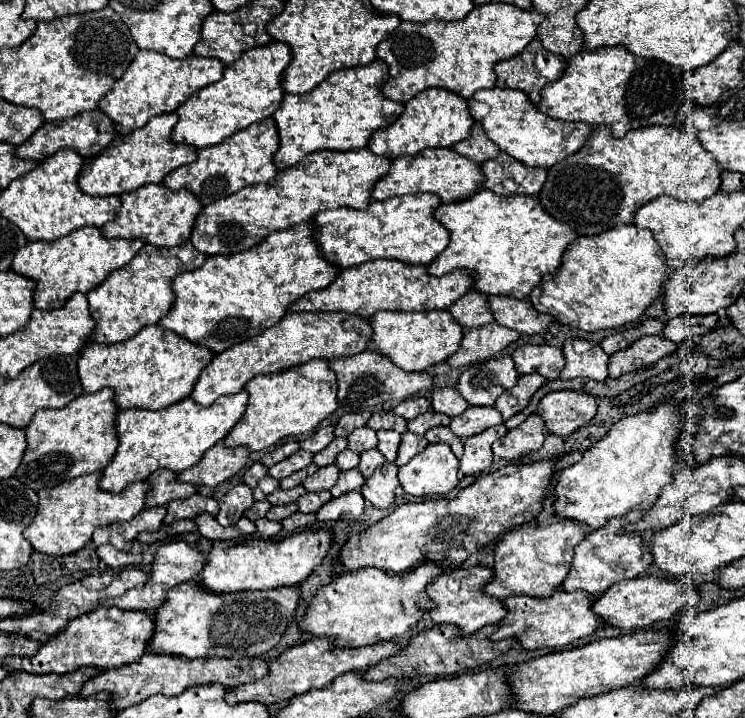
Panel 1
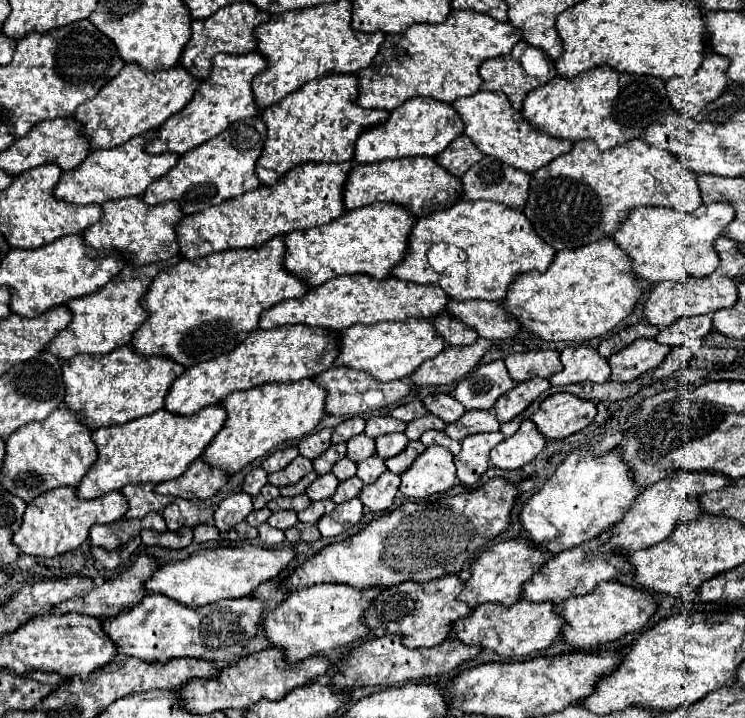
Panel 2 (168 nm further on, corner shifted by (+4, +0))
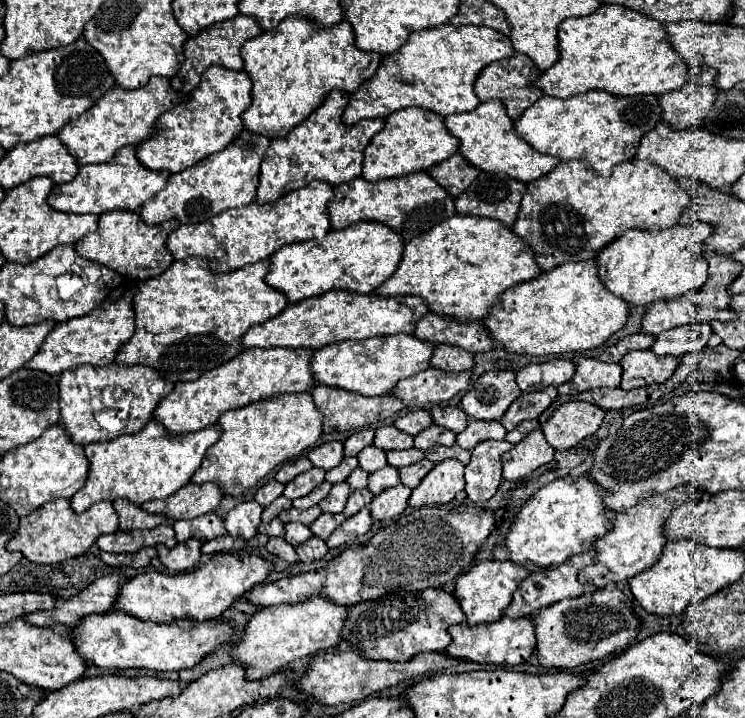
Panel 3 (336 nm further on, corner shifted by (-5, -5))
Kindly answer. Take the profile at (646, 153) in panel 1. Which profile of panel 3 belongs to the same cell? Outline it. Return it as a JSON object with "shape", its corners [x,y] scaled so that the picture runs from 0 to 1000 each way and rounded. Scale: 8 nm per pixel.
{"shape":[[[758,224],[737,244],[707,255],[697,308],[686,322],[713,344],[718,366],[732,380],[761,364],[799,361],[801,350],[842,319],[890,322],[909,313],[925,277],[903,247],[866,224],[831,227],[820,247],[804,247],[785,224]]]}

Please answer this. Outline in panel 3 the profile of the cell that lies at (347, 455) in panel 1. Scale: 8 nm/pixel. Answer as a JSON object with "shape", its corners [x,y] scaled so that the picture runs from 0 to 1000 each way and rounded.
{"shape":[[[479,650],[479,653],[468,662],[466,673],[471,675],[471,681],[487,681],[487,678],[493,678],[493,664],[495,664],[495,659],[487,656],[485,650]]]}

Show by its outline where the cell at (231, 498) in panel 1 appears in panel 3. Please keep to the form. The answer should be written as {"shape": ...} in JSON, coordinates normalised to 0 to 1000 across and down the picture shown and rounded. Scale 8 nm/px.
{"shape":[[[342,698],[321,701],[318,706],[313,706],[302,720],[302,734],[307,745],[329,751],[329,753],[342,748],[345,734],[350,731],[350,714],[353,714],[353,706]]]}

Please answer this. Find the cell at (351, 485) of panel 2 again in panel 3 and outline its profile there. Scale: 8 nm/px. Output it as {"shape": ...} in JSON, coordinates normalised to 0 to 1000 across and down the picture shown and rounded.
{"shape":[[[495,681],[474,684],[474,687],[468,689],[468,698],[466,698],[463,709],[460,709],[460,717],[463,717],[463,720],[474,720],[474,717],[482,714],[487,706],[493,706],[493,703],[498,701],[498,695],[501,695],[501,689],[498,689]]]}

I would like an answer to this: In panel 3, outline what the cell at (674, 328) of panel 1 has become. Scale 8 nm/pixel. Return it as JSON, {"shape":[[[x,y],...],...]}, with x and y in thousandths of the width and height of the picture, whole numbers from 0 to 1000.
{"shape":[[[930,450],[930,453],[906,455],[901,461],[890,461],[887,467],[882,467],[874,489],[885,497],[893,497],[893,494],[914,497],[928,489],[944,489],[954,464],[957,461],[949,450]]]}

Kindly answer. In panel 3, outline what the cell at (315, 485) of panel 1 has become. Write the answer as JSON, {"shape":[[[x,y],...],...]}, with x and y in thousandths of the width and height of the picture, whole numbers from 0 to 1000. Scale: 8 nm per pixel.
{"shape":[[[450,673],[444,678],[442,689],[428,701],[428,706],[434,709],[434,714],[455,714],[455,712],[460,712],[460,706],[466,701],[468,687],[471,687],[468,673]]]}

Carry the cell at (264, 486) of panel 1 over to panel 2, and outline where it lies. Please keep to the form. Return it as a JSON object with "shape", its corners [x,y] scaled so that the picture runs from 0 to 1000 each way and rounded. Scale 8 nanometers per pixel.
{"shape":[[[357,674],[357,680],[352,680],[352,685],[341,694],[341,708],[349,710],[349,708],[354,708],[368,694],[373,694],[373,680],[368,680],[365,674]]]}

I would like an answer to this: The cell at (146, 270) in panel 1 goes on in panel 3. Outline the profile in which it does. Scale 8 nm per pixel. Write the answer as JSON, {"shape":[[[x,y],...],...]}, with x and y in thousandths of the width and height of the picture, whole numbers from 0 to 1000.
{"shape":[[[176,414],[157,416],[154,425],[138,419],[125,436],[111,439],[106,444],[95,444],[90,450],[74,453],[68,464],[60,469],[52,492],[42,503],[36,503],[34,514],[58,517],[63,522],[79,522],[82,517],[98,514],[103,508],[149,508],[160,483],[173,475],[181,464],[181,436],[176,430]]]}

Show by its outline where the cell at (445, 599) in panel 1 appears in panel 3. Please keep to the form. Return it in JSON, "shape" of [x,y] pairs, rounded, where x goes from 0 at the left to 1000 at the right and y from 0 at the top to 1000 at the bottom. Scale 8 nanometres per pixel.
{"shape":[[[595,820],[570,823],[530,823],[501,837],[485,837],[466,851],[466,865],[460,868],[458,893],[471,896],[482,904],[490,918],[525,918],[549,921],[554,912],[579,907],[592,909],[603,898],[600,873],[619,868],[621,851],[608,829]]]}

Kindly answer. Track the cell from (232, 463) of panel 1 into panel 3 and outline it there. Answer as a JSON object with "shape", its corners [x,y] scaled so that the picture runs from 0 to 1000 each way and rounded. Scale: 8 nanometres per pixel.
{"shape":[[[251,673],[248,678],[243,678],[230,692],[213,695],[213,698],[197,698],[189,703],[189,709],[197,714],[221,717],[230,726],[262,723],[267,717],[289,712],[297,692],[299,689],[297,689],[294,678],[286,673],[275,673],[275,675]]]}

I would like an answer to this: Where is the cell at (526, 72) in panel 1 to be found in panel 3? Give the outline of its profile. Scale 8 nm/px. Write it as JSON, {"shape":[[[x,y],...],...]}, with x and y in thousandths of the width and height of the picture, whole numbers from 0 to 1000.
{"shape":[[[689,74],[683,82],[672,82],[667,88],[659,88],[643,102],[643,107],[638,113],[638,132],[646,141],[670,138],[678,146],[681,160],[691,169],[707,149],[713,149],[718,141],[723,141],[729,135],[729,127],[723,127],[721,121],[713,121],[715,110],[721,110],[721,99],[715,93],[713,82],[702,74]]]}

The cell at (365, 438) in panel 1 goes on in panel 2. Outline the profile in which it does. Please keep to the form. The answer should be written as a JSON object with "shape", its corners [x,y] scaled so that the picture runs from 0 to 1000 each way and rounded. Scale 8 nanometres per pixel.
{"shape":[[[491,604],[472,607],[464,618],[467,618],[467,638],[475,641],[475,643],[483,643],[483,641],[505,632],[505,618]]]}

